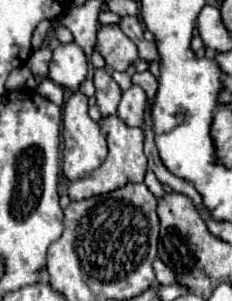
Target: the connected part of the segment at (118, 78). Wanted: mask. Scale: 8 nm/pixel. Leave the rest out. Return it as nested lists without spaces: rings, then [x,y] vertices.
[[[131,66],[131,68],[128,68],[125,71],[125,73],[118,73],[117,71],[115,71],[114,73],[112,73],[112,76],[113,79],[119,84],[122,90],[127,90],[133,85],[131,78],[134,73],[135,73],[135,68]]]

